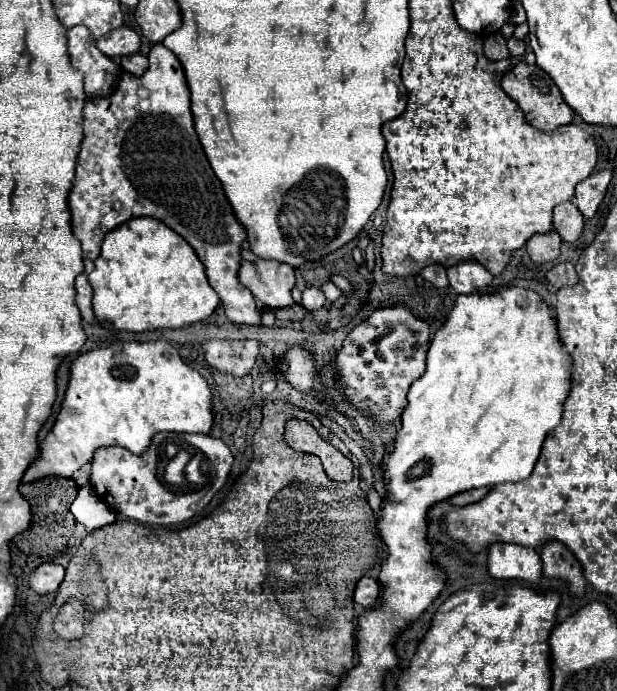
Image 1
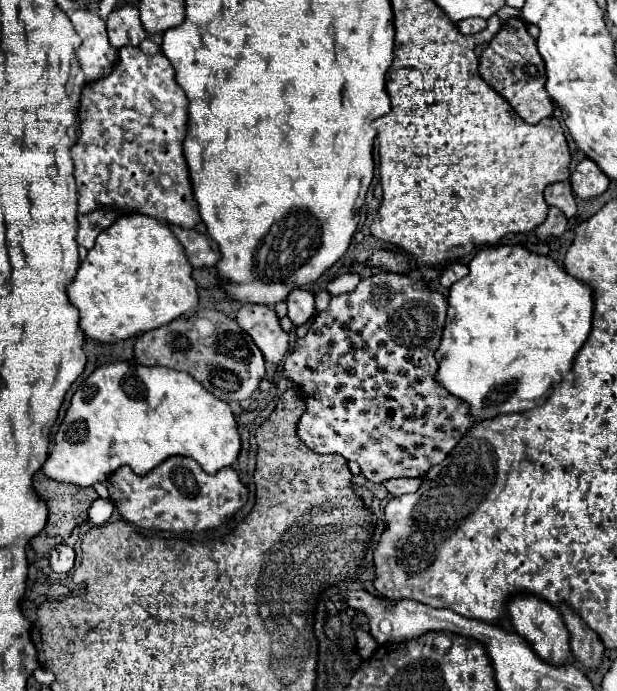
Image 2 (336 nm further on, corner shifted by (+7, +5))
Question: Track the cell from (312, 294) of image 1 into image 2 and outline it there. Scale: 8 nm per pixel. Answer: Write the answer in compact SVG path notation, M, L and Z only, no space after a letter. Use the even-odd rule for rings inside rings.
M295 289L287 297L287 309L289 319L295 327L305 325L315 315L315 295L305 289Z

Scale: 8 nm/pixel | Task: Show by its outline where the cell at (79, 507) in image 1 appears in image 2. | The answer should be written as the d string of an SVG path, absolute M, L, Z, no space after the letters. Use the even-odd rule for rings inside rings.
M95 499L89 509L89 519L95 525L103 525L111 517L113 509L115 509L115 505L111 503L111 499Z

